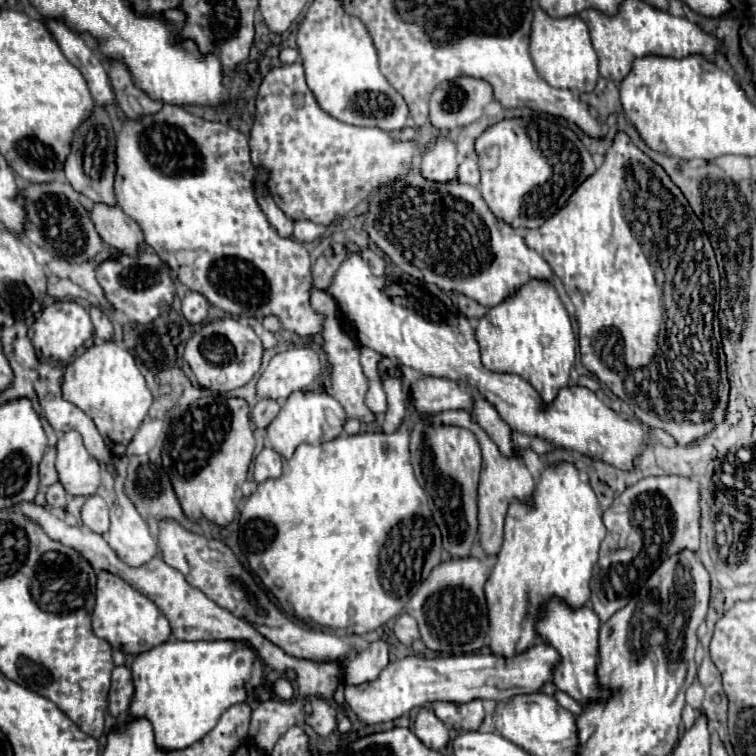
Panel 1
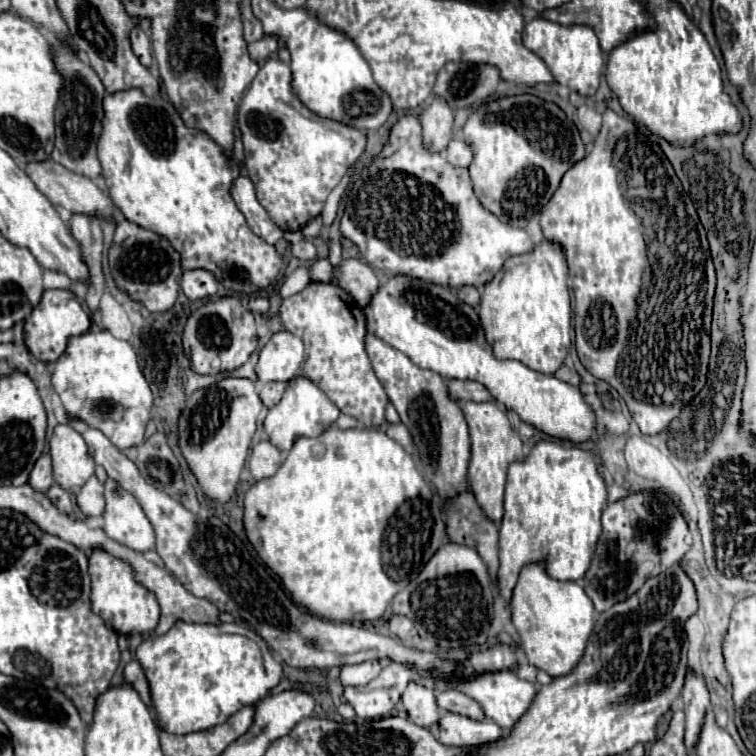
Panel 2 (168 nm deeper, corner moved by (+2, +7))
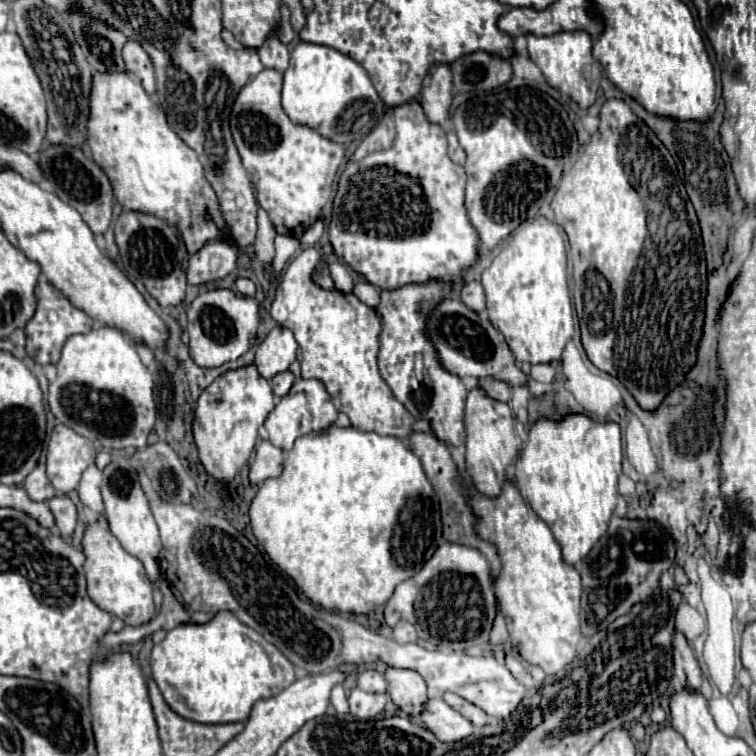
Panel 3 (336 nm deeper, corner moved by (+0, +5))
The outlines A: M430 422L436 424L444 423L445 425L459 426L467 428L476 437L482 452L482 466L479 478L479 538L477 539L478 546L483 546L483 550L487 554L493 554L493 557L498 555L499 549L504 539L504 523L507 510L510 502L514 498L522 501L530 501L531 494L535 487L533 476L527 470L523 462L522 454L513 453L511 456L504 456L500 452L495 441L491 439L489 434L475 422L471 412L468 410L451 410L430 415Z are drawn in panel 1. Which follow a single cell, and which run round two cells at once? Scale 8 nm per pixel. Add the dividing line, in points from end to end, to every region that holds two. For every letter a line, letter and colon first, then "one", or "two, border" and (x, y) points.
A: one

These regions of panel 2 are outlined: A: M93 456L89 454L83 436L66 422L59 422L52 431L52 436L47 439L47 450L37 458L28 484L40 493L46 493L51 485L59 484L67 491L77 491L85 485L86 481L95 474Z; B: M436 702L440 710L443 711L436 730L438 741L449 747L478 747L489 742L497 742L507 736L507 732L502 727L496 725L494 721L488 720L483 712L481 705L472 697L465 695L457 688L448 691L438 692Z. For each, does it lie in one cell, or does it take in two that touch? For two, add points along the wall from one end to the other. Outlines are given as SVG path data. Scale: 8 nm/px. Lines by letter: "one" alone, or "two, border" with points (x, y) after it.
A: two, border (48, 450), (51, 457), (52, 476), (56, 482)
B: two, border (443, 712), (449, 711), (463, 714), (476, 720), (486, 719)

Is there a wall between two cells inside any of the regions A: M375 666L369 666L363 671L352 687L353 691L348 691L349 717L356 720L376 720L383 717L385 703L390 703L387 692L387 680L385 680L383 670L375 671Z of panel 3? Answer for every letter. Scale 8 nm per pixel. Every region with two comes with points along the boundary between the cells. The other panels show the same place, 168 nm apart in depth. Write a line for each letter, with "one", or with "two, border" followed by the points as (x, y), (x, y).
A: two, border (354, 686), (366, 691), (385, 694)

